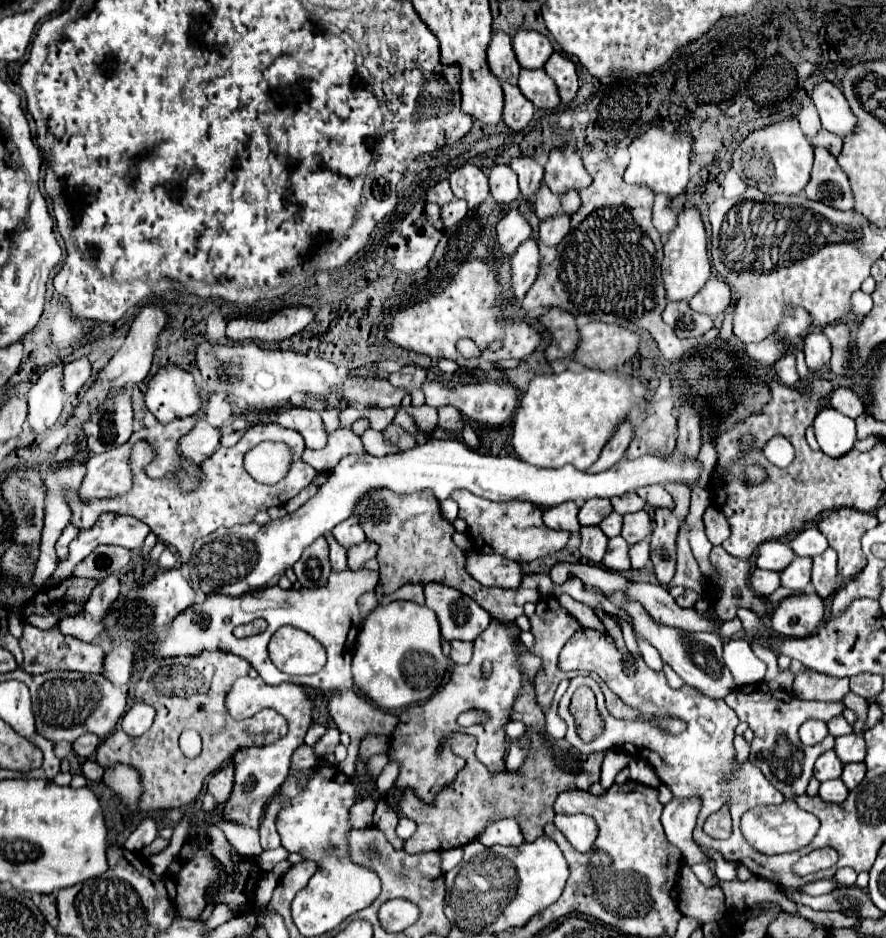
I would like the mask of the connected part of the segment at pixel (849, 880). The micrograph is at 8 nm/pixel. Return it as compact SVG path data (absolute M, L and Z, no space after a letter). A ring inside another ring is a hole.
M839 868L837 874L833 876L833 880L835 880L839 886L855 886L857 872L851 870L851 868Z

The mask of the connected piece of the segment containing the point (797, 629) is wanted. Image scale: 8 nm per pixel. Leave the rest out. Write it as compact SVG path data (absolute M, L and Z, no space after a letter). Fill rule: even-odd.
M801 592L781 600L773 614L771 626L781 636L807 636L823 620L823 600L815 592Z

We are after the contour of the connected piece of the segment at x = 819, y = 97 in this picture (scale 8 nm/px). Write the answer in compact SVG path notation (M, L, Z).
M821 82L813 90L813 104L821 116L825 130L845 138L857 126L857 116L851 112L843 92L831 82Z

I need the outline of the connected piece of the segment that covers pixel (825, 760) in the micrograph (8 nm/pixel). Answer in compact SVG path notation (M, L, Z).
M833 750L821 754L817 758L817 762L815 762L815 778L819 782L827 782L827 780L839 778L841 770L843 770L843 764L839 762L839 758L837 758L837 754Z

